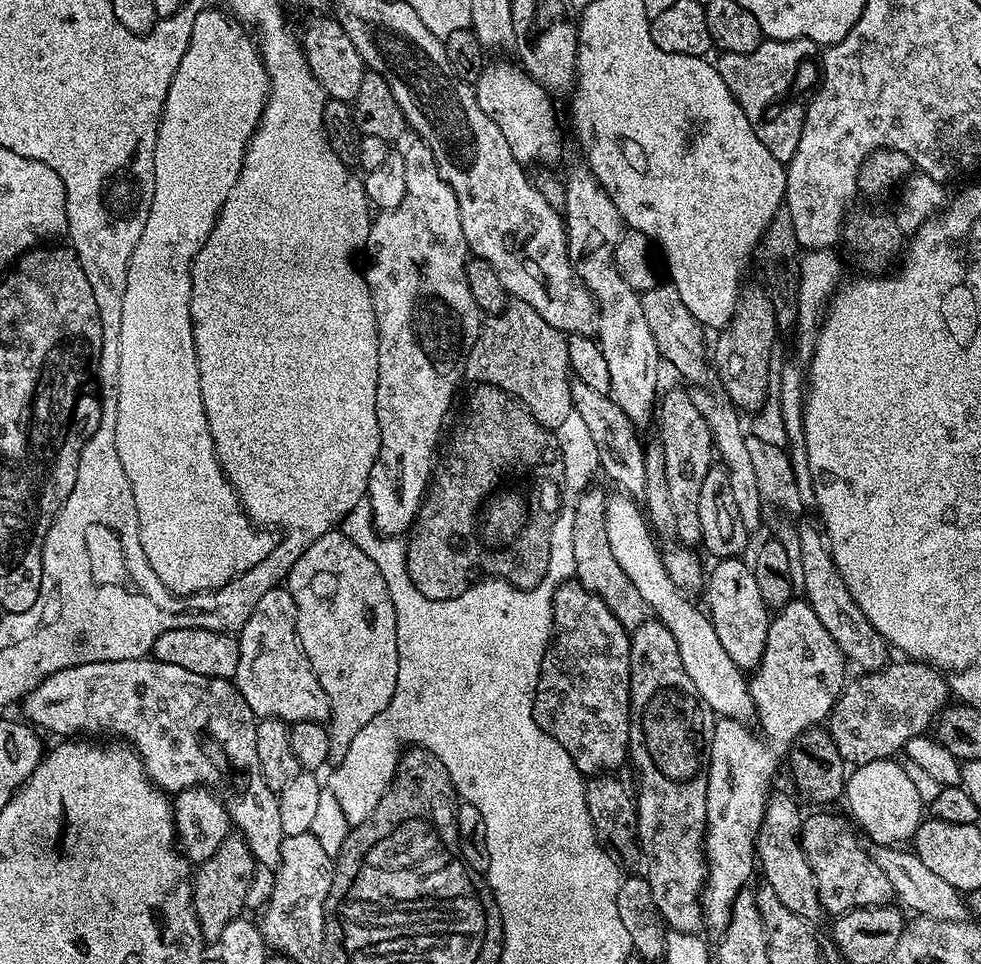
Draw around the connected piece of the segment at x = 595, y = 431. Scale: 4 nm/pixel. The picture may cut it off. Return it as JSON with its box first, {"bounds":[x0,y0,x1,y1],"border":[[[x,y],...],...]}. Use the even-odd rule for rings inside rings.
{"bounds":[572,378,646,498],"border":[[[579,378],[572,381],[572,406],[582,418],[590,435],[594,438],[594,446],[598,446],[600,468],[616,484],[621,484],[623,491],[633,498],[644,495],[646,486],[646,462],[644,461],[645,447],[636,438],[637,425],[623,412],[616,401],[607,392],[594,390],[594,386],[586,386]]]}

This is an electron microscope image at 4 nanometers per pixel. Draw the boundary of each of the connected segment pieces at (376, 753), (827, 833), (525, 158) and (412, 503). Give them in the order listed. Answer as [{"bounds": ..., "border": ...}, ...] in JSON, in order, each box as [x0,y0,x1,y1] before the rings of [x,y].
[{"bounds":[326,710,416,827],"border":[[[382,710],[370,722],[359,725],[354,730],[354,739],[350,743],[344,761],[328,772],[330,774],[328,782],[326,778],[327,791],[334,794],[349,827],[360,825],[374,812],[372,806],[380,799],[382,788],[385,787],[384,782],[392,778],[392,766],[400,742],[416,742],[416,740],[392,740],[392,716],[384,716]]]},{"bounds":[800,810,893,914],"border":[[[816,810],[813,816],[805,815],[800,825],[800,845],[806,862],[810,862],[810,870],[814,870],[820,904],[828,914],[849,912],[855,908],[873,908],[893,899],[886,874],[882,874],[874,858],[870,858],[865,845],[856,841],[857,829],[845,820],[835,816],[832,810]]]},{"bounds":[474,60,560,165],"border":[[[500,60],[485,67],[474,85],[478,106],[482,106],[494,126],[502,130],[502,138],[510,142],[510,150],[514,150],[514,158],[518,158],[521,164],[531,165],[531,160],[556,160],[560,156],[560,132],[556,129],[553,97],[523,67],[513,64]]]},{"bounds":[362,142,482,536],"border":[[[413,142],[409,148],[405,147],[403,149],[404,157],[402,162],[406,169],[406,194],[402,197],[402,202],[396,208],[389,208],[387,210],[380,210],[375,213],[372,225],[370,226],[370,234],[368,235],[368,240],[363,246],[363,251],[368,252],[368,265],[363,265],[362,271],[364,273],[364,280],[368,283],[368,289],[372,295],[372,301],[374,302],[374,318],[376,319],[376,325],[378,326],[378,390],[376,391],[376,413],[378,414],[378,430],[380,431],[380,449],[376,455],[376,461],[374,466],[370,470],[370,478],[368,479],[368,494],[367,500],[372,503],[372,509],[374,510],[374,524],[376,528],[383,535],[386,536],[400,536],[401,534],[407,533],[413,525],[413,520],[416,519],[416,513],[420,509],[421,501],[425,497],[425,491],[429,486],[429,479],[433,473],[434,469],[434,457],[437,455],[438,445],[442,440],[442,431],[440,432],[440,427],[444,424],[444,415],[448,412],[448,407],[452,404],[452,395],[456,392],[456,387],[459,386],[460,380],[464,376],[464,363],[468,361],[468,355],[470,350],[474,346],[474,342],[478,338],[480,333],[480,325],[482,323],[482,313],[478,305],[474,302],[474,294],[470,294],[470,286],[468,285],[468,279],[466,278],[466,270],[464,269],[468,265],[470,259],[470,253],[468,250],[468,243],[466,242],[466,234],[462,234],[462,218],[460,217],[460,211],[458,210],[458,198],[454,194],[454,190],[450,190],[450,186],[442,178],[442,174],[438,170],[438,162],[434,158],[434,154],[430,150],[430,146],[419,142]]]}]

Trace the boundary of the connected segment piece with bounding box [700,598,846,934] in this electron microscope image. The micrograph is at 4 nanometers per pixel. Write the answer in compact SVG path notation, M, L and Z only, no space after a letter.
M793 598L769 619L766 634L766 650L760 665L751 673L748 690L753 696L758 725L768 740L759 740L752 728L738 721L717 719L714 738L710 742L710 766L706 782L706 830L704 831L704 859L708 875L704 877L704 891L700 894L700 905L704 911L704 928L713 928L716 934L723 933L730 922L730 914L738 894L745 889L748 879L754 876L756 858L756 835L762 826L764 811L770 799L768 787L776 776L776 767L782 764L782 757L792 747L793 740L800 733L813 726L820 726L832 715L840 692L846 683L846 661L838 642L830 638L826 626L818 622L818 614L808 605L807 599Z

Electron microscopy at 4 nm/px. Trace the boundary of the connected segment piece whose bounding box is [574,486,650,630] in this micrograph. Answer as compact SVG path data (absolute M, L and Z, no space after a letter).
M595 486L585 488L576 499L576 508L574 547L580 574L584 580L583 585L609 606L614 618L618 618L618 622L622 622L624 628L637 628L642 621L649 619L650 609L642 594L638 594L634 582L626 578L622 566L618 566L614 553L610 551L610 538L606 538L606 492Z

